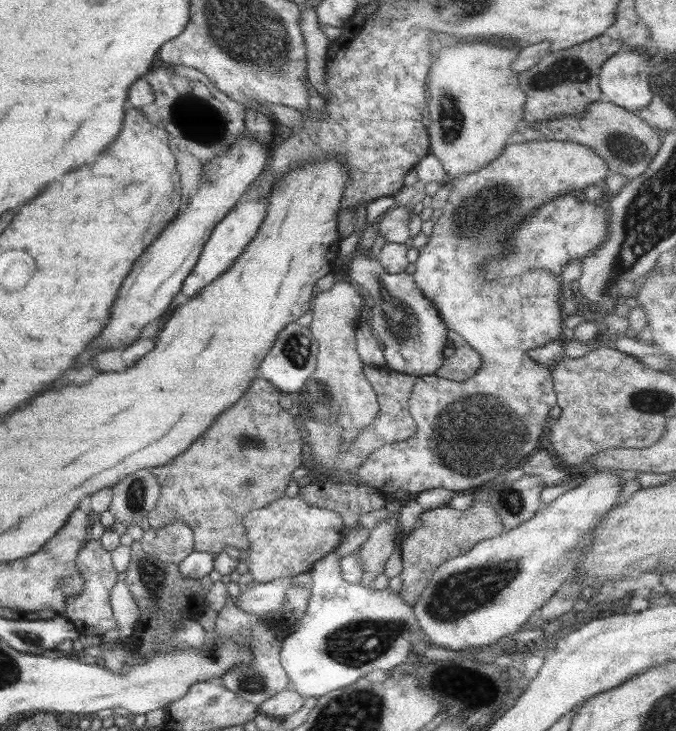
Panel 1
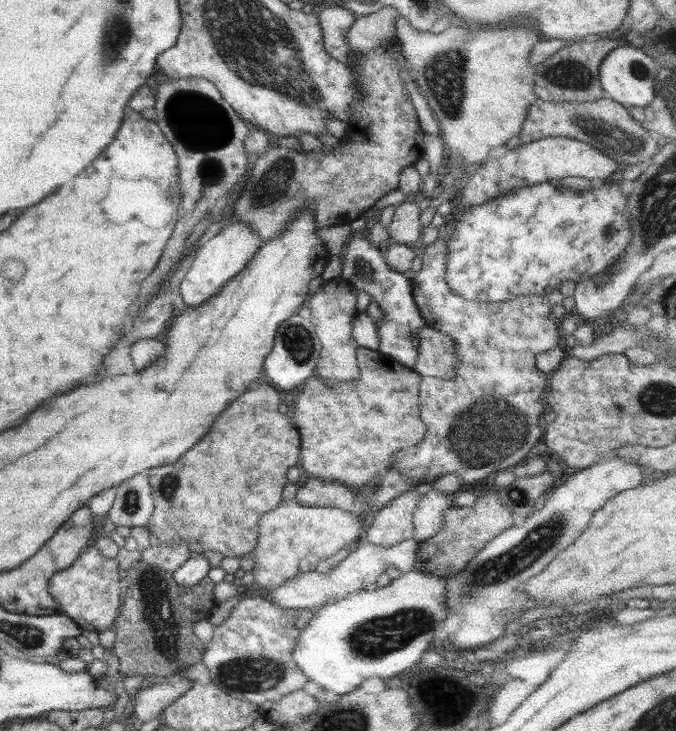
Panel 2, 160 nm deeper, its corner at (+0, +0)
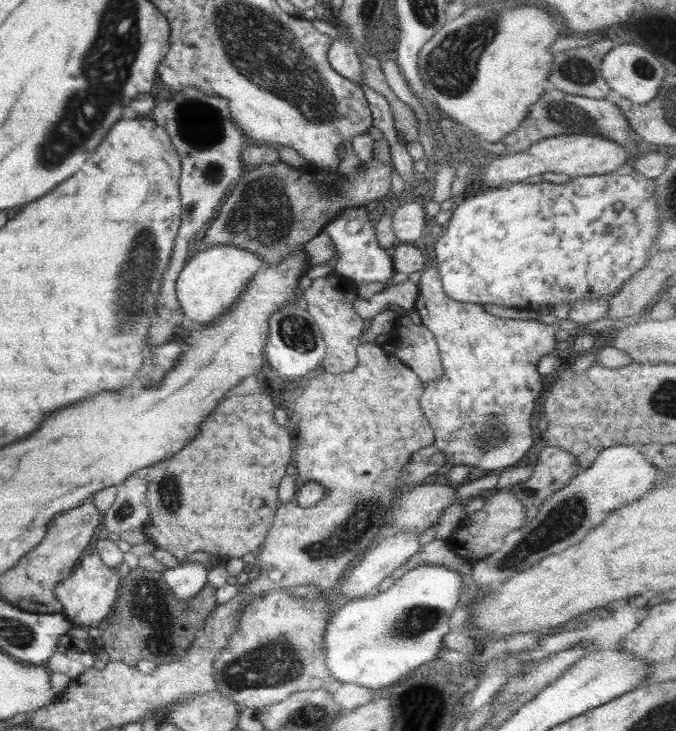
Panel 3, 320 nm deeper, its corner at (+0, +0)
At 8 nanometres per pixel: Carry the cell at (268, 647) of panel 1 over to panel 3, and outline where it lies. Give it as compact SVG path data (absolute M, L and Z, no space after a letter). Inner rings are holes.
M286 590L269 591L251 601L240 614L238 630L229 638L224 650L214 663L214 678L218 692L231 698L237 704L255 710L267 707L288 698L294 692L318 690L324 680L330 678L326 670L325 640L328 619L332 611L324 594L308 597L294 597Z

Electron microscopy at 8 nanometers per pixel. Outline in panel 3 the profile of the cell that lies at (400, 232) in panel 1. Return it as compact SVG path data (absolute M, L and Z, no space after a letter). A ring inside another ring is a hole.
M410 202L391 211L392 228L399 242L408 243L420 239L424 230L425 208L419 202Z

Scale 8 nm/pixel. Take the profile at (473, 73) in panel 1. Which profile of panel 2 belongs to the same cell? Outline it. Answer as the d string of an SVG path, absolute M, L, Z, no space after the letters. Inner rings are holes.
M398 16L396 20L396 36L397 42L401 45L401 54L407 60L407 68L409 69L409 74L412 77L412 80L416 82L419 94L424 96L425 100L428 101L428 106L433 112L433 116L437 121L438 127L440 128L440 138L446 146L446 153L448 156L460 156L458 159L466 162L466 164L482 164L495 153L500 152L505 143L514 138L514 136L519 136L520 131L522 131L522 124L526 120L529 106L535 102L538 98L533 86L535 85L535 72L533 65L529 61L529 54L531 50L538 44L538 41L542 39L542 36L539 35L539 32L526 28L526 26L516 26L516 28L498 28L494 25L462 25L461 23L455 22L445 29L444 31L434 34L430 31L422 32L417 28L414 28L408 20Z

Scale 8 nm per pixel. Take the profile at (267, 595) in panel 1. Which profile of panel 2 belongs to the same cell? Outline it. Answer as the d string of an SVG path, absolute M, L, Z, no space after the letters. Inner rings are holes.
M407 538L394 546L379 547L361 540L354 545L348 556L327 574L323 575L315 570L303 572L291 578L286 584L270 589L272 600L282 608L316 610L333 598L342 598L357 590L374 589L380 575L386 573L389 566L394 566L402 574L415 568L417 543L414 538Z

